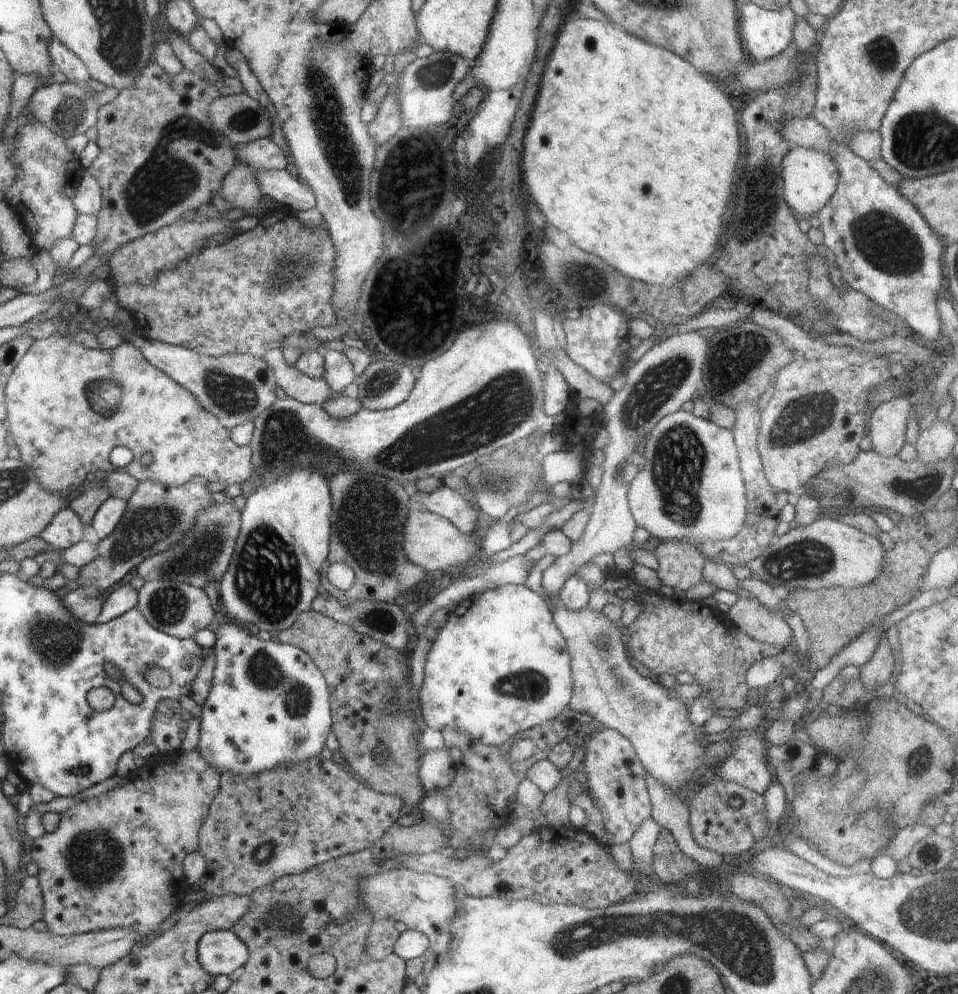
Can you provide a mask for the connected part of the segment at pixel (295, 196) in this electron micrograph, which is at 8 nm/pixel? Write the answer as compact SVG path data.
M286 169L259 171L257 184L264 196L270 196L293 212L315 207L315 194L309 185Z

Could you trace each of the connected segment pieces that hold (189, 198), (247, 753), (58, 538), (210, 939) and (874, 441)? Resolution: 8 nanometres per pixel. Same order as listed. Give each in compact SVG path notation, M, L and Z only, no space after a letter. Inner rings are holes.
M153 62L144 68L131 87L122 89L111 103L98 110L95 143L100 153L86 169L98 181L103 198L96 216L97 231L92 243L97 247L93 256L116 251L127 242L158 232L200 205L212 202L212 196L219 192L224 177L237 164L234 145L215 130L208 118L209 104L220 96L223 95L217 85L195 75L190 69L170 75Z
M218 619L211 629L216 636L216 663L211 689L201 706L197 749L202 758L220 774L229 772L247 779L280 764L292 766L318 756L333 722L329 688L311 656L299 647L268 640L268 636L252 636L241 624L229 619Z
M64 507L54 516L50 526L39 537L52 548L62 551L88 535L90 535L90 530L82 524L75 512L72 512L71 508Z
M232 930L212 931L200 937L197 957L200 966L209 975L228 976L246 964L249 952Z
M909 396L896 397L880 403L868 416L868 433L871 442L871 450L882 457L897 457L901 448L906 444L906 422L910 414L913 401Z

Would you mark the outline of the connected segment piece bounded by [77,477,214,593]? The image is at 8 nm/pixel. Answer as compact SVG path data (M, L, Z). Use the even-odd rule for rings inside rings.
M201 477L191 478L179 487L164 487L153 480L139 481L116 528L103 539L95 540L96 556L81 567L78 587L94 587L101 593L120 582L134 566L176 544L195 523L196 515L214 503Z

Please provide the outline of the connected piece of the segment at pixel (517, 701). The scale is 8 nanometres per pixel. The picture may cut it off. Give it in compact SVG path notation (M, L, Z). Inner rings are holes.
M507 584L484 593L473 594L471 597L461 600L454 609L449 610L445 623L429 648L425 660L423 683L419 690L422 718L430 730L441 732L443 728L448 727L455 732L465 733L473 741L480 742L487 747L500 747L508 740L516 738L519 732L527 731L529 728L546 724L548 720L555 719L560 712L567 708L571 699L573 681L570 663L571 658L567 644L562 633L554 624L551 606L539 593L530 590L525 585Z

